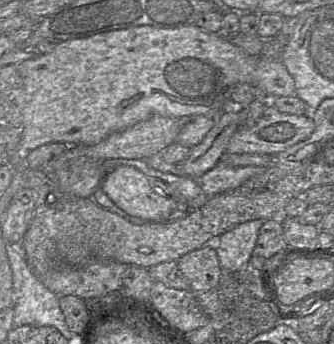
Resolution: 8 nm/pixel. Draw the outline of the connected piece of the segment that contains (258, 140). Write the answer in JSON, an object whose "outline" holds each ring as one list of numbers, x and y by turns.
{"outline":[[266,107,256,124,247,129,238,129,231,137,226,153,275,155,306,140,314,131,315,125,305,115,282,114,272,107]]}

